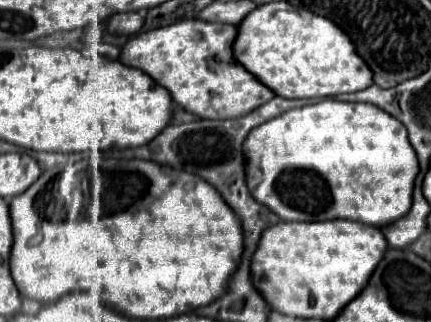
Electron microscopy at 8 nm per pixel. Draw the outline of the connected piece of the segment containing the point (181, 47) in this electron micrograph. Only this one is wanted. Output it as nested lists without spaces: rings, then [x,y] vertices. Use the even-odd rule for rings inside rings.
[[[185,19],[147,33],[137,33],[125,43],[119,59],[153,77],[155,83],[165,87],[171,99],[185,111],[201,119],[233,119],[275,97],[271,89],[261,85],[233,59],[231,43],[235,35],[237,27],[233,25]]]

